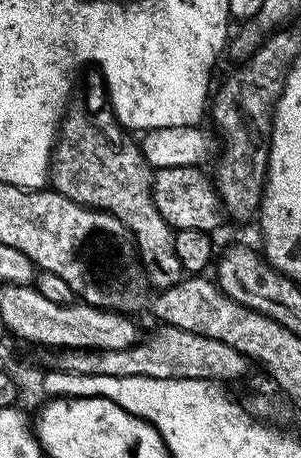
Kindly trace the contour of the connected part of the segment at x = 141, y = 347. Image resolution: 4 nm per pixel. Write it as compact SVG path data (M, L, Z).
M165 324L157 327L155 334L139 340L135 346L123 350L66 350L63 353L61 369L71 370L73 374L99 374L100 376L152 376L153 378L187 378L188 380L208 380L219 384L234 382L246 374L248 359L236 352L229 344L221 340L212 340L208 336L200 336L196 332L184 332L184 328L176 328Z

